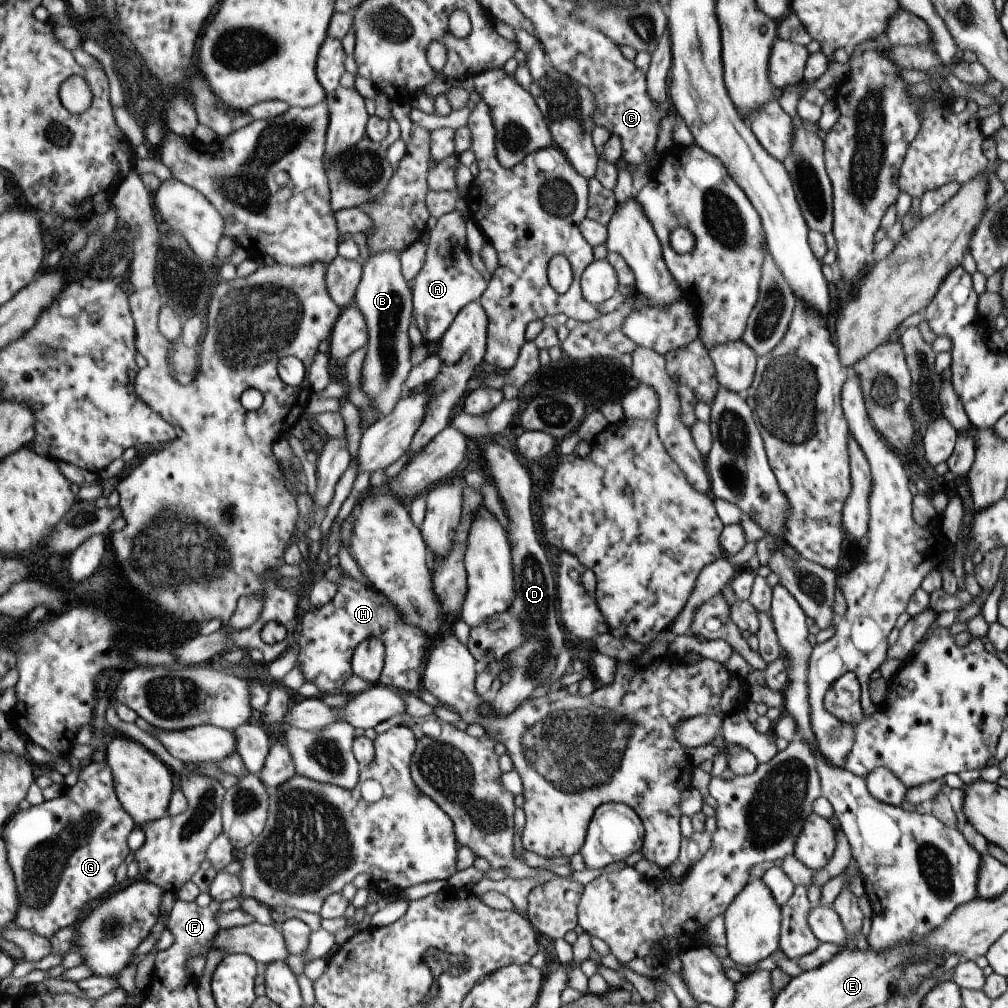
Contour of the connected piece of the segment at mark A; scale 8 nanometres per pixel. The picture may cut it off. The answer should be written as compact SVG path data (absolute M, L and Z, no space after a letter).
M456 210L449 211L436 218L436 224L428 234L428 243L426 244L422 267L412 280L412 318L415 320L422 340L427 344L439 340L457 312L468 302L477 301L486 287L485 280L469 261L471 252L465 244L465 222L467 219Z

